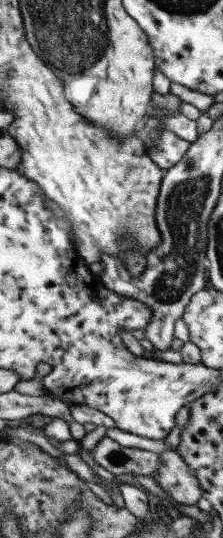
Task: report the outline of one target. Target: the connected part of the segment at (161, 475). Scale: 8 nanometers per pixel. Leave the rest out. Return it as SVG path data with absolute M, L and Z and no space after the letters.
M164 451L160 453L160 460L162 465L158 467L156 475L150 476L179 504L197 504L203 492L198 478L194 476L186 460L178 454L178 451Z

